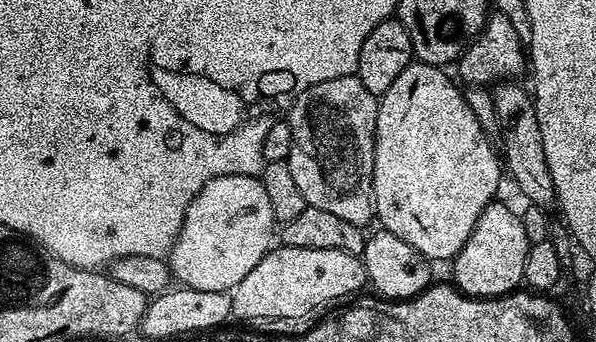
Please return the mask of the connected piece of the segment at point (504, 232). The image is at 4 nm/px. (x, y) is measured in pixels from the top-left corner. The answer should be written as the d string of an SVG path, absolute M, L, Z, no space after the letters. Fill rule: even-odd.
M493 202L482 210L470 238L466 238L466 246L451 261L452 276L455 287L465 296L473 298L495 298L507 296L524 284L526 270L526 254L530 237L524 224L501 202Z

